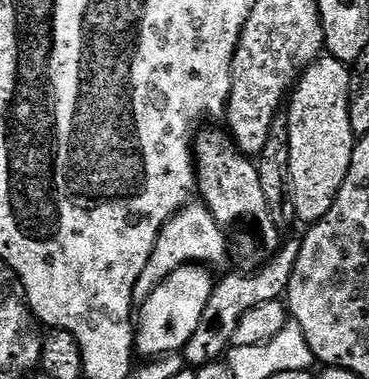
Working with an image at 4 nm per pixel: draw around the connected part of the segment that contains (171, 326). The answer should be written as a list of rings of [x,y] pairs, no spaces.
[[[198,263],[182,264],[177,270],[173,270],[173,274],[169,274],[169,278],[165,278],[165,282],[161,282],[161,286],[157,286],[149,294],[147,300],[142,301],[140,310],[137,312],[137,331],[135,334],[135,346],[138,355],[143,358],[158,358],[168,354],[178,353],[189,342],[189,338],[193,338],[193,330],[197,330],[197,322],[201,322],[201,314],[205,314],[205,306],[211,297],[213,287],[213,279],[206,272],[206,267],[200,266]]]

